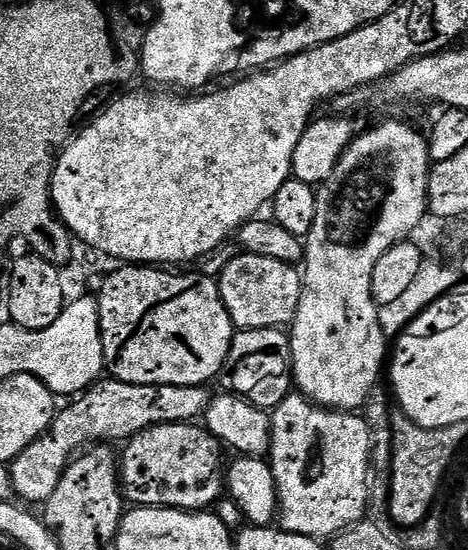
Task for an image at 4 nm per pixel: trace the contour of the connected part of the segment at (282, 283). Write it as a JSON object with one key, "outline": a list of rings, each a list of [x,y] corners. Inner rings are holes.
{"outline":[[[237,253],[217,275],[219,295],[237,329],[277,329],[288,325],[297,314],[302,276],[291,263],[266,256]]]}

